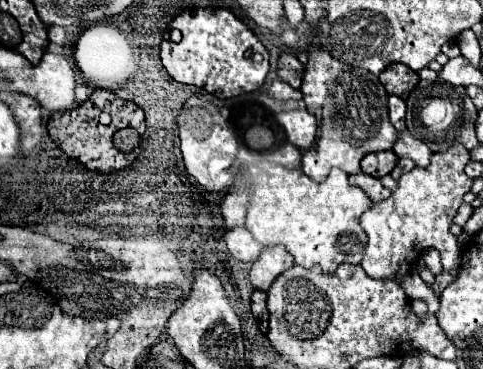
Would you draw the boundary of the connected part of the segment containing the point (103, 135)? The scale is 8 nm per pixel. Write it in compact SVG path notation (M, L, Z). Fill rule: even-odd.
M109 97L109 103L99 103L99 101L93 101L87 99L83 105L75 107L73 111L65 111L65 113L53 113L51 119L49 119L49 135L51 139L57 143L57 147L61 151L65 151L67 157L73 157L77 161L81 161L87 169L93 169L93 171L101 171L101 173L109 173L109 171L117 171L117 169L123 169L127 165L131 165L137 155L127 155L127 153L119 153L115 147L113 147L113 135L115 131L119 131L121 127L135 127L137 123L145 123L145 117L143 117L143 111L137 111L137 105L135 109L129 111L127 103L125 101L119 101L117 97ZM103 111L109 111L113 115L113 121L111 125L101 125L99 123L99 115Z

